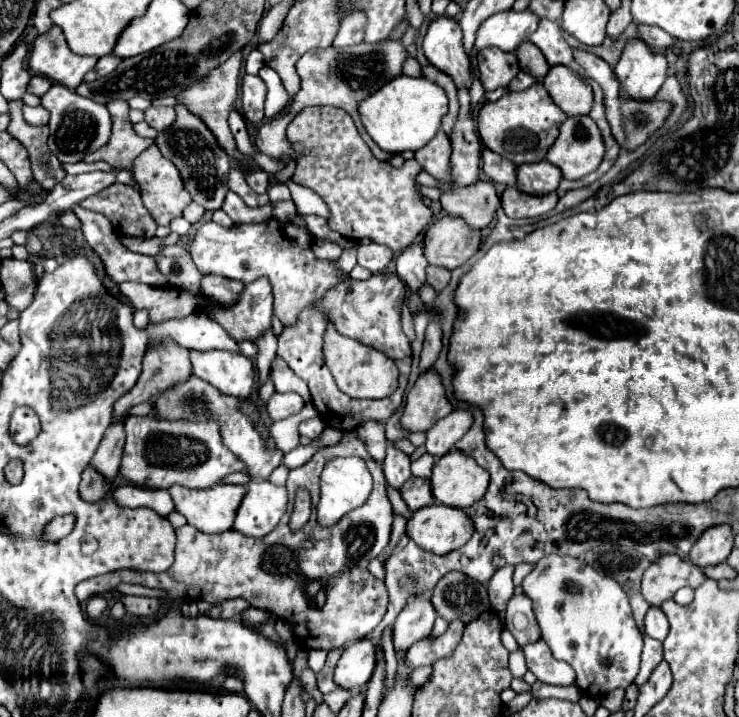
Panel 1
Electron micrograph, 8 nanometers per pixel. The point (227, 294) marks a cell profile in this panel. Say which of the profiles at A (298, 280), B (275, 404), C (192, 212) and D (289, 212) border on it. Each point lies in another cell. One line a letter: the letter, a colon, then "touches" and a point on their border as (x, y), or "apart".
A: touches (225, 277)
B: apart
C: apart
D: apart

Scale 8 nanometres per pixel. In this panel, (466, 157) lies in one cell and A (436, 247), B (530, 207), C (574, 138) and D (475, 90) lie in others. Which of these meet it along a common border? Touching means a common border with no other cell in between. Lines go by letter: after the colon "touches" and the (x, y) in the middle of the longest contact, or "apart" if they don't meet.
A: apart
B: apart
C: apart
D: touches (470, 103)

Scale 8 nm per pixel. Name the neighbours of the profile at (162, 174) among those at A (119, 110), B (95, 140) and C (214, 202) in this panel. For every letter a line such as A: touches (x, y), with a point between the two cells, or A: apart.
A: touches (139, 155)
B: apart
C: touches (175, 167)

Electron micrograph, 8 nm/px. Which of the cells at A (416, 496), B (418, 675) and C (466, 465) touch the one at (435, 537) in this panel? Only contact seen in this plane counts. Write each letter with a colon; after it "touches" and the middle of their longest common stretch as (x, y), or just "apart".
A: touches (423, 507)
B: apart
C: touches (450, 505)

